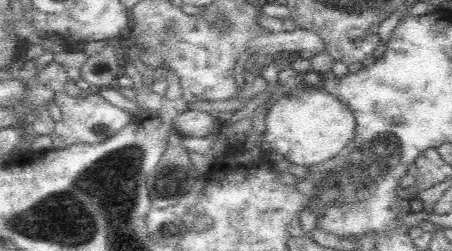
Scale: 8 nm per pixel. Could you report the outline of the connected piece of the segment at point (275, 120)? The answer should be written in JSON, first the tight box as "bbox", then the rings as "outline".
{"bbox":[261,87,356,167],"outline":[[[294,87],[290,93],[280,97],[272,104],[265,121],[266,129],[261,135],[263,154],[284,159],[283,163],[306,165],[306,167],[336,157],[346,148],[354,135],[354,131],[356,131],[356,120],[352,110],[323,89],[296,89]]]}

